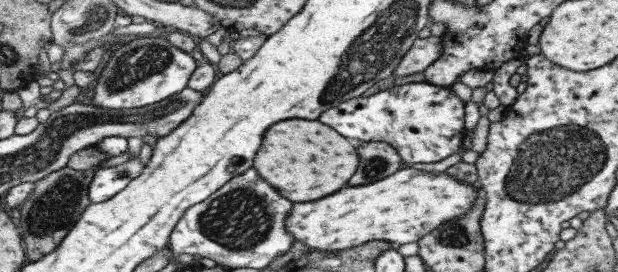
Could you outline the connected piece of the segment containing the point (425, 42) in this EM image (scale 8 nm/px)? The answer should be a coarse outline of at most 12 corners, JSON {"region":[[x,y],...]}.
{"region":[[440,37],[417,38],[393,77],[421,73],[441,55]]}

